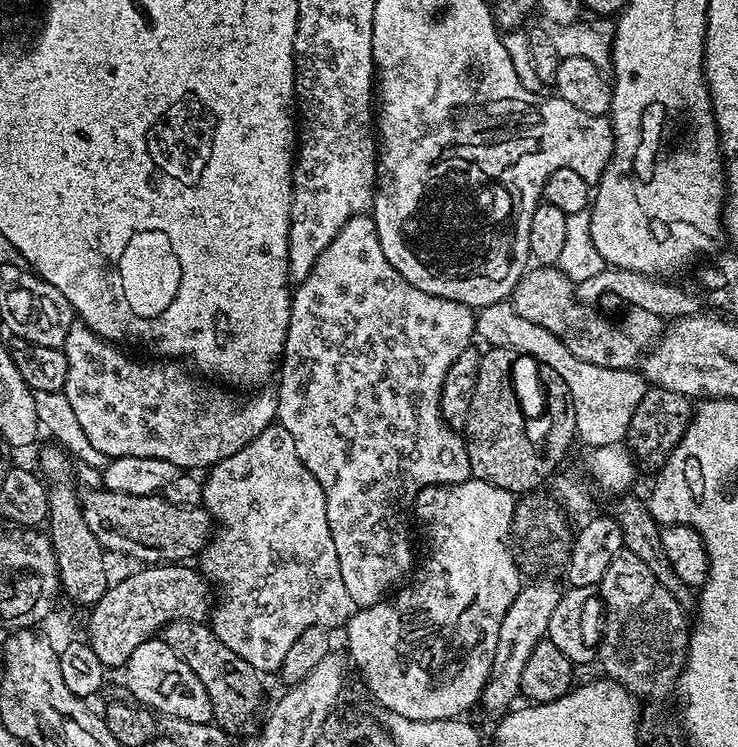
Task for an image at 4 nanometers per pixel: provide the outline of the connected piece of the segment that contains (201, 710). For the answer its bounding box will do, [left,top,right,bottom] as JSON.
[122,638,213,723]

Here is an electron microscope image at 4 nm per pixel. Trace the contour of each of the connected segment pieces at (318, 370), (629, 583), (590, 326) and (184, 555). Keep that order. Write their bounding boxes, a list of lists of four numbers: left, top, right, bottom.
[[274,214,476,609],[598,550,690,700],[510,266,666,370],[80,487,214,566]]

